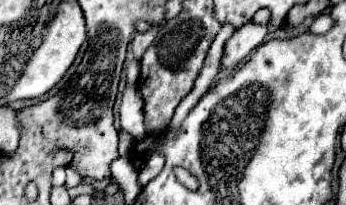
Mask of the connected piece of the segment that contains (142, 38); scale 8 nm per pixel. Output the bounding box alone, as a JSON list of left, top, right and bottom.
[132,25,158,59]

